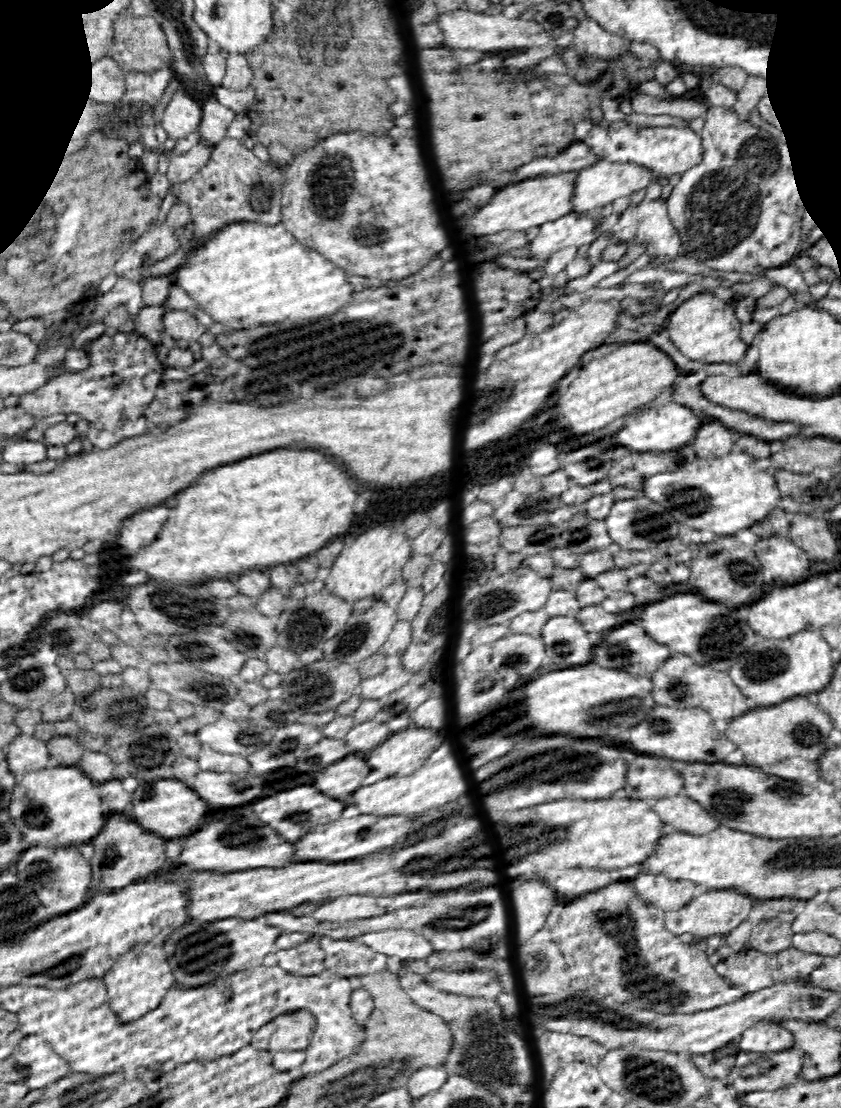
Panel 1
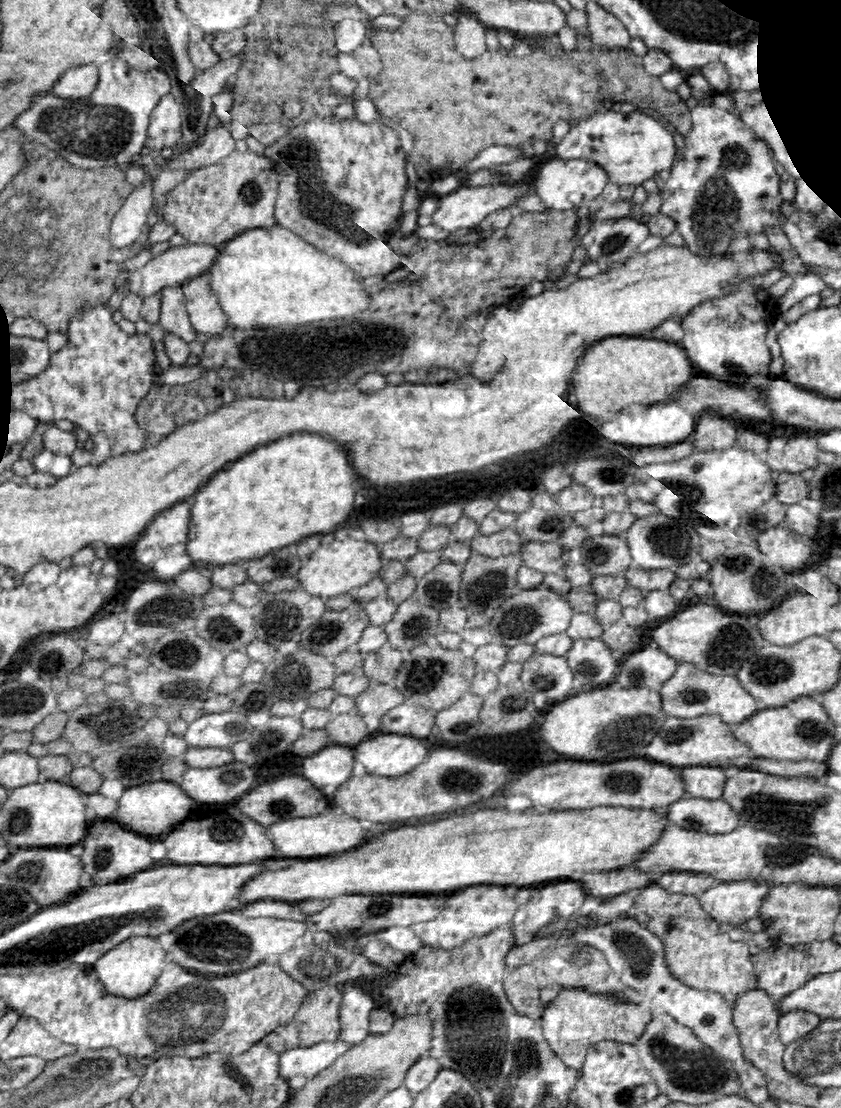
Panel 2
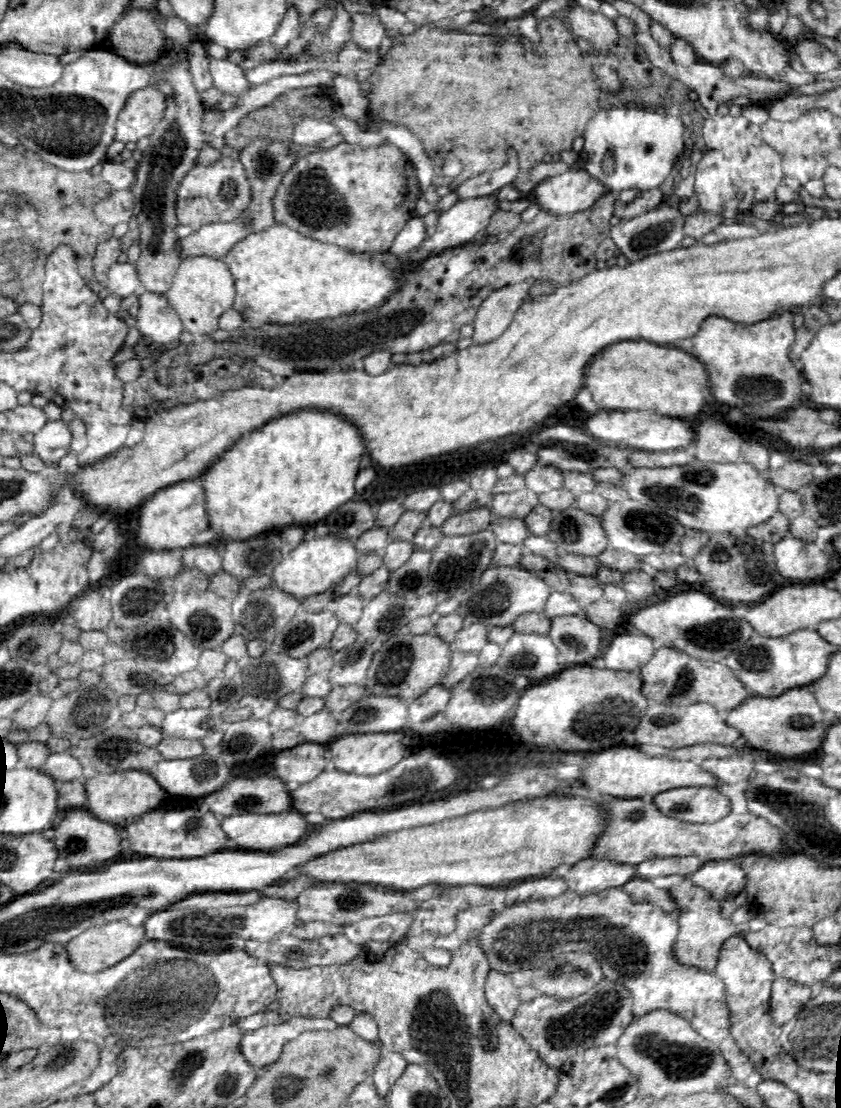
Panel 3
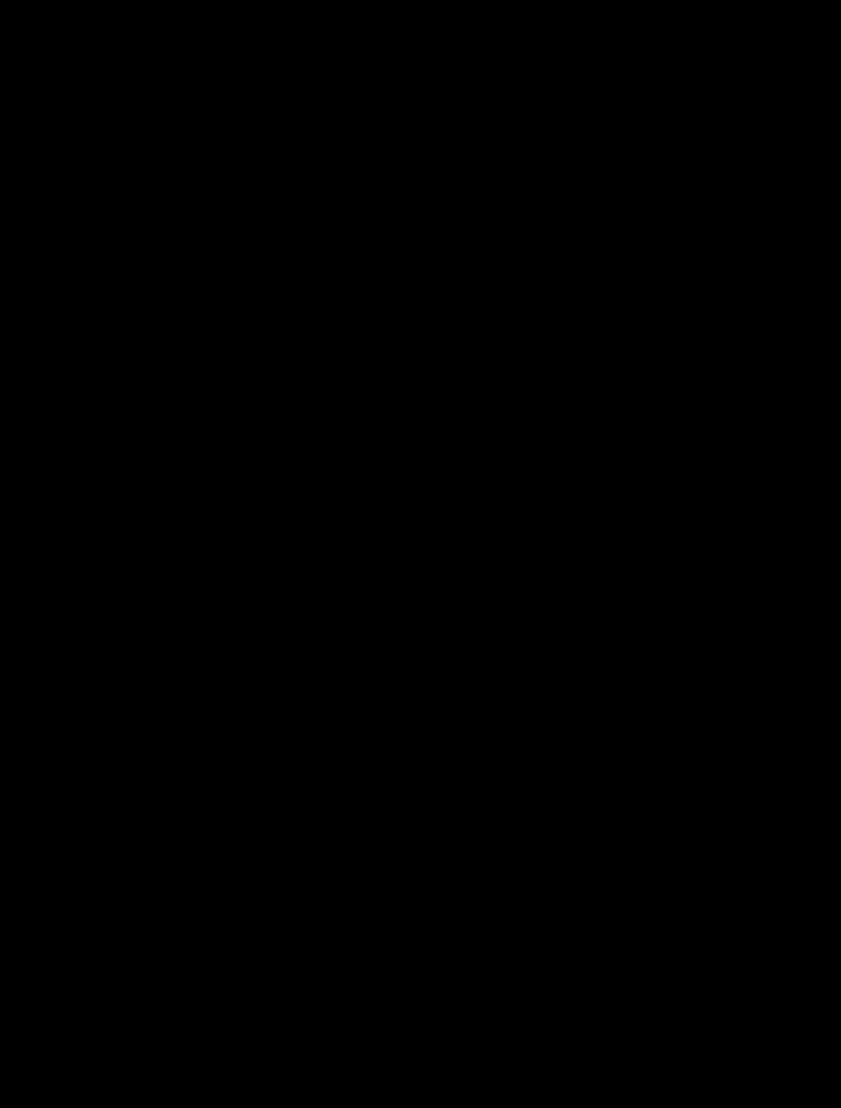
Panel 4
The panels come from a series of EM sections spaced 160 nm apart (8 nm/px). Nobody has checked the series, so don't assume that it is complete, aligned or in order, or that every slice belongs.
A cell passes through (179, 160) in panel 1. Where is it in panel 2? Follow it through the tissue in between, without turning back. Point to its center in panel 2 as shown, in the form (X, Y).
(218, 143)

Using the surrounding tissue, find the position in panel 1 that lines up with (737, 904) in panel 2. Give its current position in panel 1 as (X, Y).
(701, 903)

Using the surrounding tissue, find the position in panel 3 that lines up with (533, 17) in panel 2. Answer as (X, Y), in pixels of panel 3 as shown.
(562, 23)

